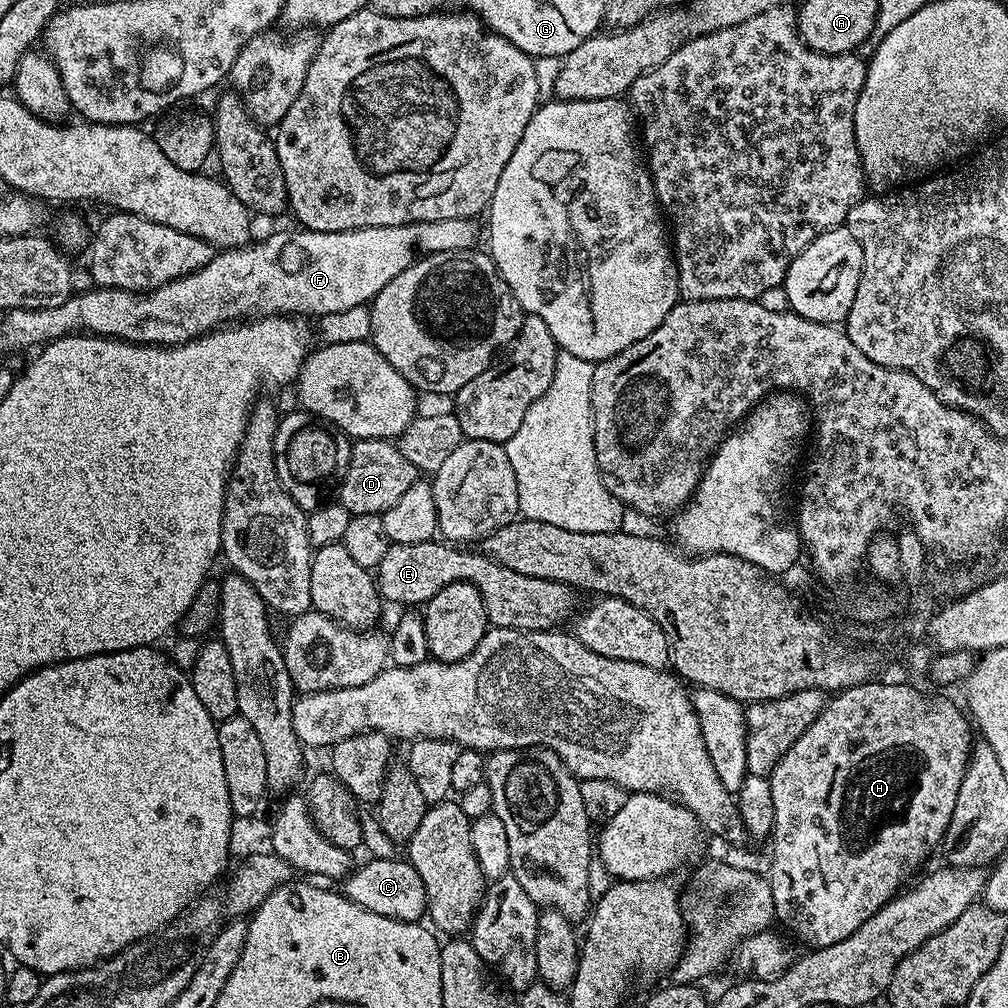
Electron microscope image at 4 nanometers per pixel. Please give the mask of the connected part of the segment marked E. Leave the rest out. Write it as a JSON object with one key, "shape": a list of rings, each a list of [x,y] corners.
{"shape":[[[435,539],[413,544],[389,543],[386,558],[382,558],[380,567],[374,576],[381,597],[385,601],[393,600],[396,604],[408,604],[404,606],[416,606],[412,604],[423,606],[430,598],[434,598],[434,594],[438,594],[438,590],[442,590],[442,586],[450,586],[450,582],[455,580],[465,580],[473,584],[482,594],[482,602],[486,606],[489,625],[494,628],[517,628],[523,632],[546,632],[559,629],[568,619],[569,623],[577,615],[576,596],[578,597],[578,592],[570,585],[546,578],[530,578],[526,574],[518,574],[515,570],[506,570],[506,566],[494,562],[479,550],[462,552],[458,549],[461,547],[453,546],[451,543],[436,543]]]}

